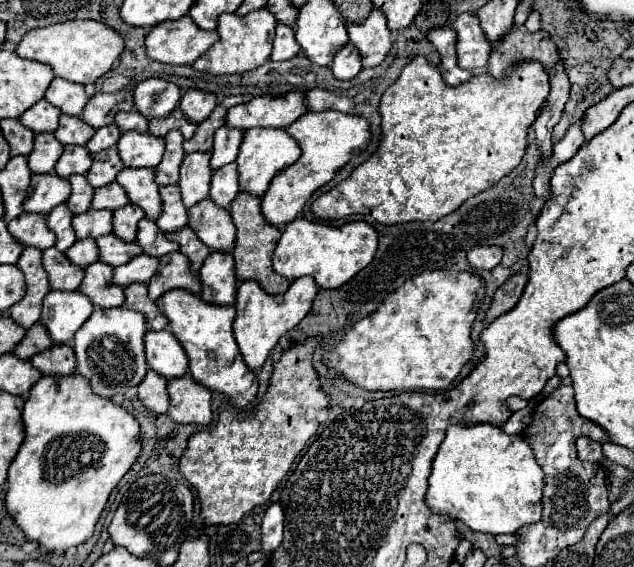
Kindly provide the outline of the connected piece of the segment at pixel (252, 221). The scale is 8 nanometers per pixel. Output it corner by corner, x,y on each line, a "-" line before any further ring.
240,192
234,202
230,204
230,216
236,226
236,246
232,250
234,262
236,262
236,278
238,280
256,280
264,292
270,296
284,294
290,286
290,280
276,274
272,270
272,252
280,240
280,230
268,224
260,212
260,198
250,196
246,192

